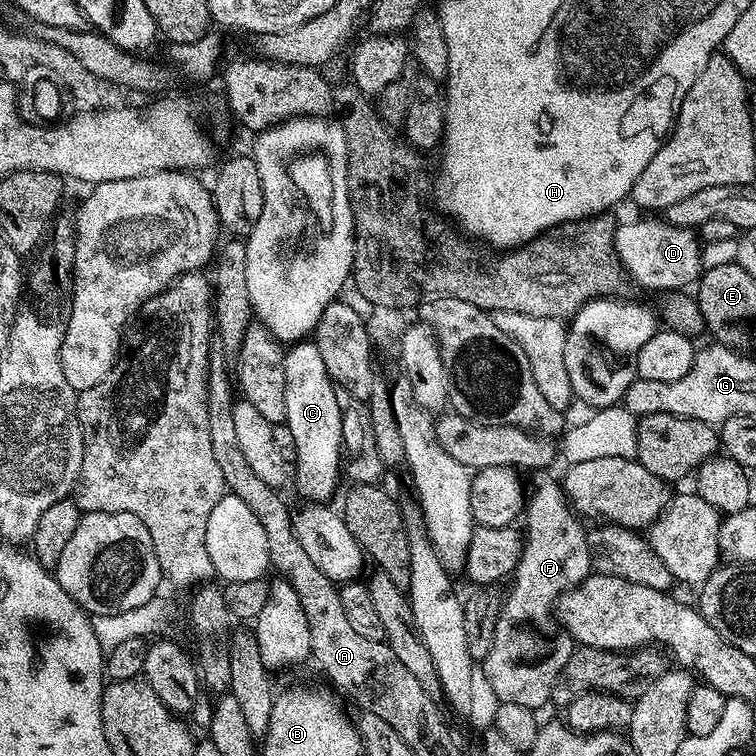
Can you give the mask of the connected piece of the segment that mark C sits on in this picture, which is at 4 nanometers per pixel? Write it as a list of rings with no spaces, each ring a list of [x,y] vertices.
[[[305,338],[293,343],[284,354],[284,369],[286,370],[286,418],[284,423],[290,426],[290,434],[294,434],[294,480],[296,488],[308,502],[328,502],[336,492],[336,483],[342,480],[342,449],[343,412],[335,398],[336,385],[328,377],[326,366],[322,362],[322,354],[318,354],[318,346],[311,339]]]

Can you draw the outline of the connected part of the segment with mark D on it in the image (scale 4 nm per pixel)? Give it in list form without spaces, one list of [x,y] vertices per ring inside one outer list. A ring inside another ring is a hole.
[[[662,218],[621,223],[617,225],[615,232],[615,250],[627,277],[644,288],[662,290],[661,292],[685,289],[686,285],[693,285],[699,279],[704,264],[700,258],[700,246],[702,247],[701,241],[693,229],[678,227]]]

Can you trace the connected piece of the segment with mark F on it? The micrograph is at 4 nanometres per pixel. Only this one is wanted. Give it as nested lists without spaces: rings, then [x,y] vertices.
[[[537,469],[531,473],[532,478],[528,481],[524,511],[526,530],[524,529],[522,534],[522,554],[511,577],[511,586],[501,601],[494,641],[480,666],[481,673],[483,670],[499,703],[518,704],[531,710],[539,710],[538,708],[549,703],[555,680],[576,649],[572,636],[559,627],[559,621],[554,613],[556,601],[569,589],[580,585],[593,571],[587,529],[583,528],[580,524],[581,519],[572,511],[563,485],[549,474],[550,472],[545,469]]]

